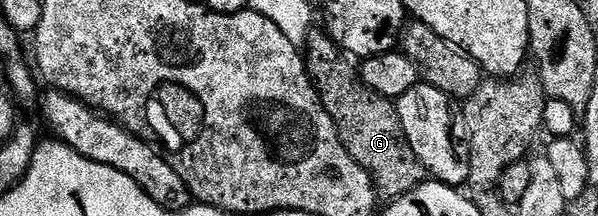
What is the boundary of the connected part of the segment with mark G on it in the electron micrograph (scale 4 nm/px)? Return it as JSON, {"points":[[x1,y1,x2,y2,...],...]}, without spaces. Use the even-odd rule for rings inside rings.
{"points":[[313,29,308,32,308,40,302,45,304,65,308,75,316,87,318,97,330,113,334,125,338,129,338,137,342,145,370,173,372,187,381,200,400,199,410,193,419,183,425,182,426,172,422,161,414,157,414,149,410,149,410,141,406,141,406,133,402,129,402,121,398,121,398,109,395,102,370,89,360,79,359,70,347,63,345,52,324,29]]}

